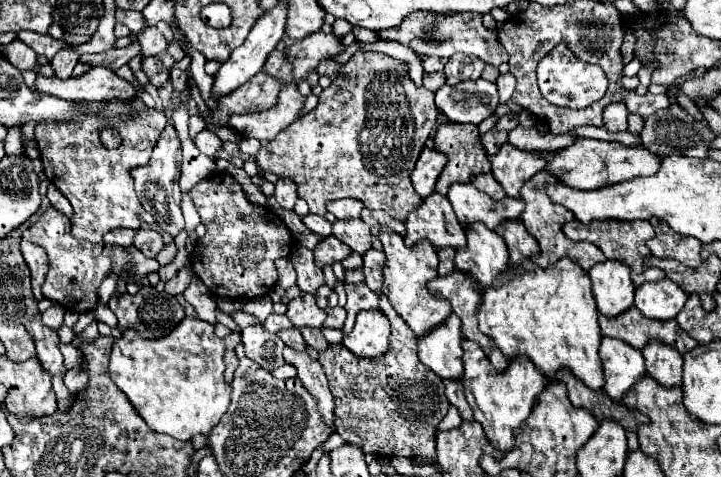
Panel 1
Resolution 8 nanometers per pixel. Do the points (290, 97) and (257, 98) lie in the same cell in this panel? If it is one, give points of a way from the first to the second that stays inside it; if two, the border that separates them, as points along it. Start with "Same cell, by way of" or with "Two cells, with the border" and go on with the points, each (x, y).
Two cells, with the border (229, 126), (229, 121), (235, 115), (248, 115), (271, 110), (277, 104), (279, 93), (286, 87), (287, 83)

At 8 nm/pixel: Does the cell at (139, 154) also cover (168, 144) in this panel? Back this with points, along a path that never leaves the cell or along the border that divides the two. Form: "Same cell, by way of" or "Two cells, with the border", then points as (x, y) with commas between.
Two cells, with the border (155, 224), (154, 217), (147, 213), (146, 209), (143, 209), (137, 197), (132, 170), (147, 165), (158, 138), (168, 124)

